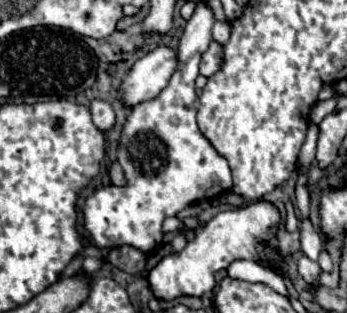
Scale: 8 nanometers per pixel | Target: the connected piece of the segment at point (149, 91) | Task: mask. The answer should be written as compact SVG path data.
M157 46L139 58L119 86L119 94L127 106L155 98L169 82L177 68L177 52L169 46Z

